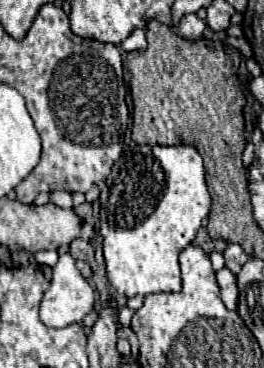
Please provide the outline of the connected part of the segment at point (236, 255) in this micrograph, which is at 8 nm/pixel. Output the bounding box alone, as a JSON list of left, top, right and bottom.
[222,242,248,274]

